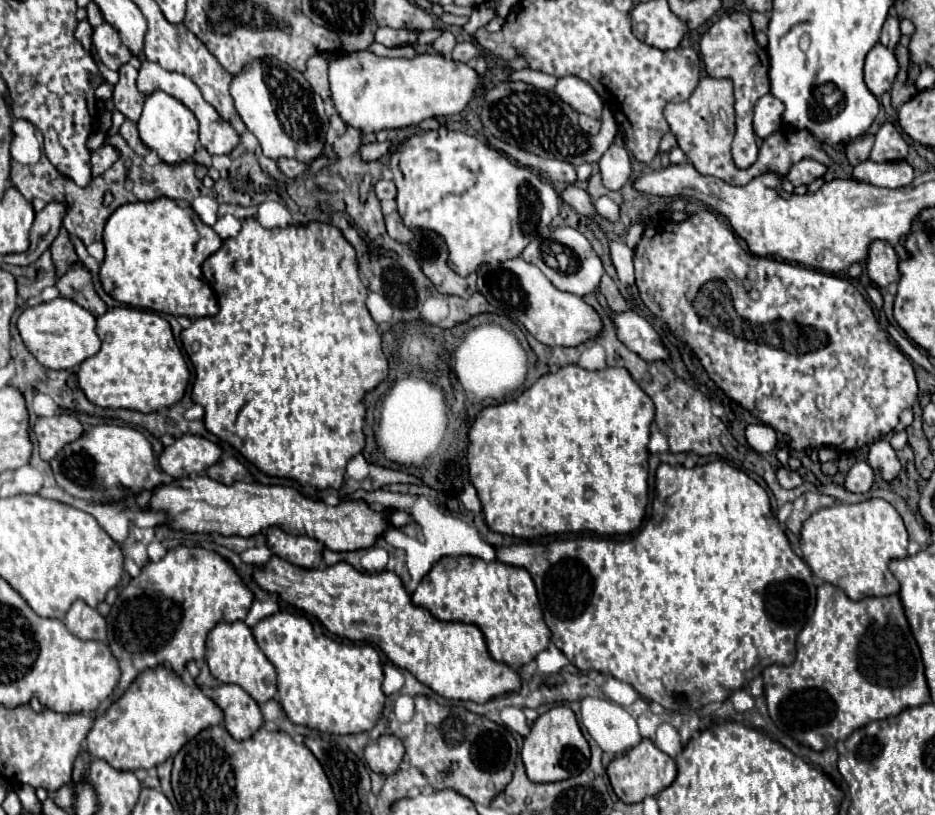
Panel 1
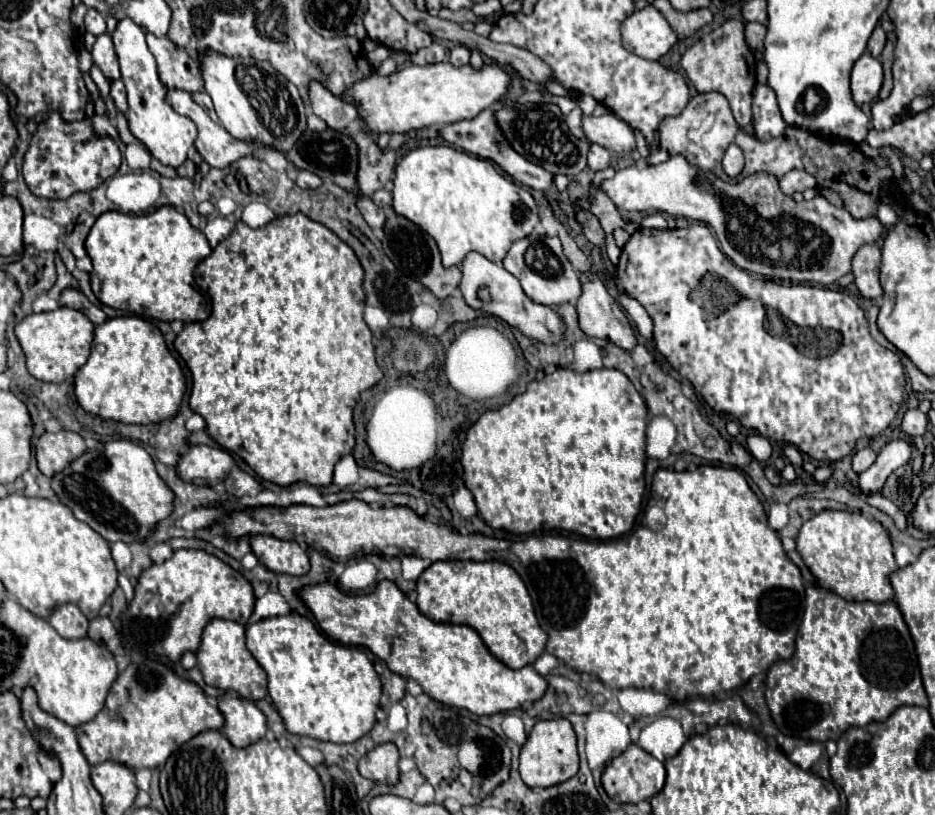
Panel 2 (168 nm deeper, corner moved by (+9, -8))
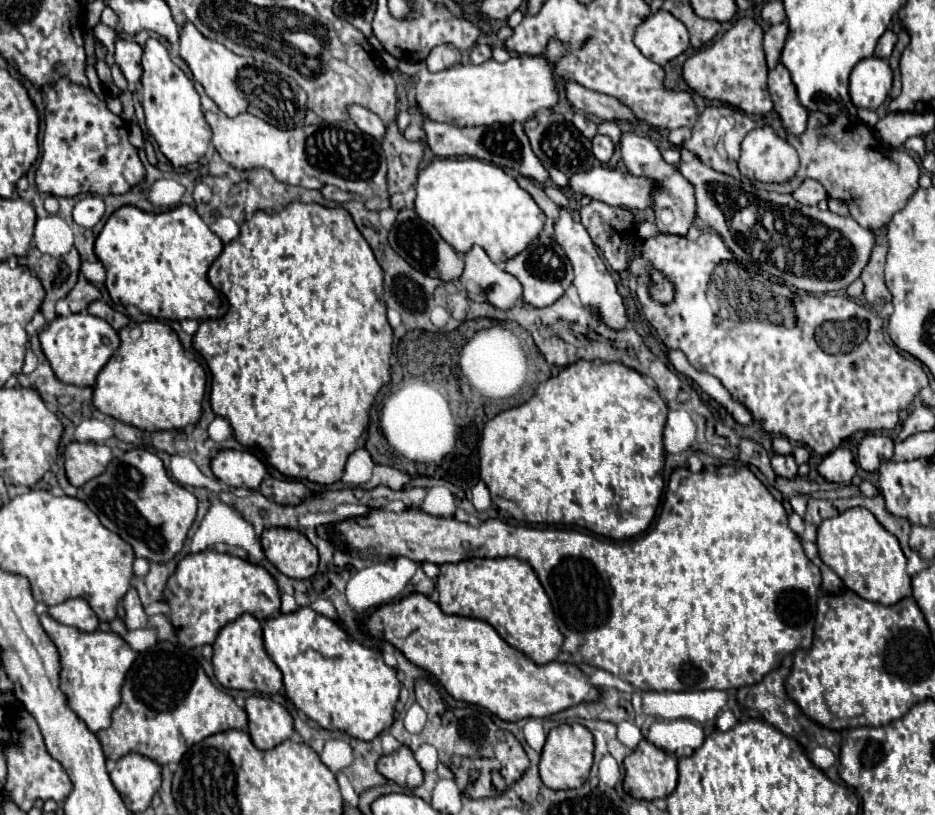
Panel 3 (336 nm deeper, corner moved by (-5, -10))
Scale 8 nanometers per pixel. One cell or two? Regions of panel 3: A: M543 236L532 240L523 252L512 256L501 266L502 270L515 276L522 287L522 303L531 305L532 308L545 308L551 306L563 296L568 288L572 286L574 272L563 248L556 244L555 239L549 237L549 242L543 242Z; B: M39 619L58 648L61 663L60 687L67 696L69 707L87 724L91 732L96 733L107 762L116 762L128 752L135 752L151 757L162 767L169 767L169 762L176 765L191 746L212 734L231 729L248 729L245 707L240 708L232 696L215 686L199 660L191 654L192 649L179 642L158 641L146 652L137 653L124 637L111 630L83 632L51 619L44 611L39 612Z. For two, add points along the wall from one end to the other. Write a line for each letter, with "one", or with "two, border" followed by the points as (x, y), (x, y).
A: one
B: two, border (138, 653), (126, 671), (120, 689), (119, 703), (110, 715), (109, 725), (96, 733)

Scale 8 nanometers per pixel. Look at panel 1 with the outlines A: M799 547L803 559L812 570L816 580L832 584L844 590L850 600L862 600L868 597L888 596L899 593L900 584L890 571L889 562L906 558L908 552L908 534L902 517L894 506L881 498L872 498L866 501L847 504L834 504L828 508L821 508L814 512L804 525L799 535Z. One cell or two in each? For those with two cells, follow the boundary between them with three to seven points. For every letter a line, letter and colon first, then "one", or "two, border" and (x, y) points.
A: one

